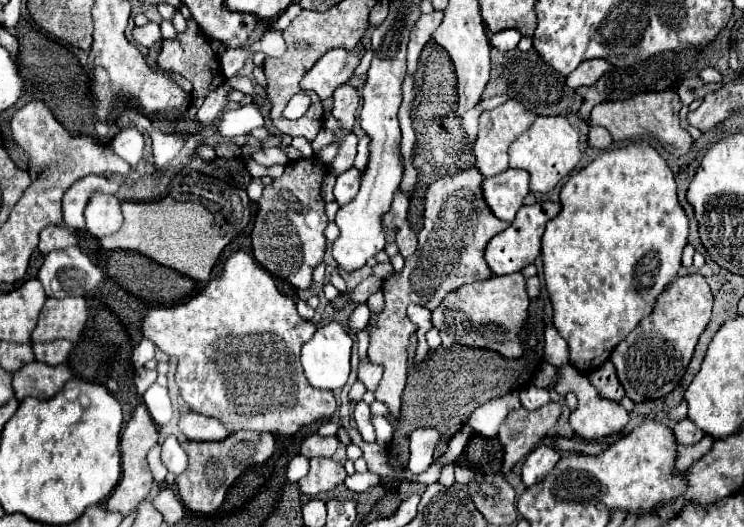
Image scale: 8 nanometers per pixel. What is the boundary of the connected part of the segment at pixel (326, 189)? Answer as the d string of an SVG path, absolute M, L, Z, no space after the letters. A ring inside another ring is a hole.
M328 173L322 182L321 186L321 197L327 202L335 201L335 197L333 197L333 187L335 185L336 177L331 173Z

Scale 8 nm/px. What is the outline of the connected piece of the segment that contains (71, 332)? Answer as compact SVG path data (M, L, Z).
M83 297L47 299L37 327L31 333L31 343L47 343L55 339L67 339L77 343L87 321L87 305Z

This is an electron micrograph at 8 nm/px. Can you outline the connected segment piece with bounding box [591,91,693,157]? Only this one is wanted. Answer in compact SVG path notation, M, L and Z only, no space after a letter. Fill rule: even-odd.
M675 91L639 93L625 101L597 105L595 111L591 111L591 125L605 127L611 133L615 143L641 137L641 135L649 135L655 141L659 141L665 147L665 151L669 151L675 157L681 157L691 149L693 137L679 125L679 111L681 111L681 101Z

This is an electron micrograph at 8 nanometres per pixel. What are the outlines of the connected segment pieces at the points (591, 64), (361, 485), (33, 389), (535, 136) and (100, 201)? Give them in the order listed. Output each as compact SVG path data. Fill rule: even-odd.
M587 59L567 77L567 85L571 89L577 89L581 85L591 85L609 69L611 69L611 65L603 59Z
M373 471L355 473L355 475L351 475L351 477L345 479L347 489L351 489L351 491L355 491L355 493L363 493L363 491L367 491L367 489L379 485L379 483L381 483L381 479L379 479L379 475L373 473Z
M31 361L13 373L15 397L19 401L25 397L51 399L53 395L57 395L63 389L63 385L71 377L73 377L73 373L65 363L51 367L47 363Z
M537 117L535 123L509 147L509 167L525 169L529 173L531 193L553 191L559 181L577 167L581 157L579 135L565 117Z
M95 191L95 195L91 195L85 207L85 221L87 221L87 231L93 237L103 237L119 231L119 227L123 225L119 199Z

